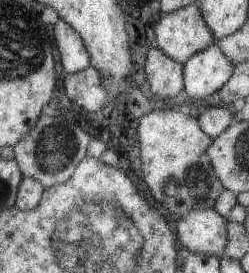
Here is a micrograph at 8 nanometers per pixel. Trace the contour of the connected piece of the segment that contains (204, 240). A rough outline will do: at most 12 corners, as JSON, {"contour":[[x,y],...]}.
{"contour":[[213,208],[176,219],[179,243],[194,254],[221,257],[227,220]]}

